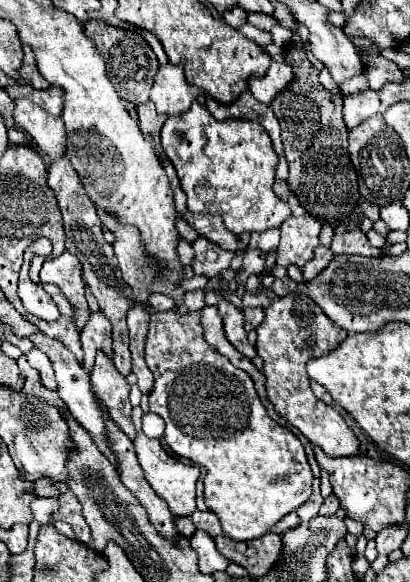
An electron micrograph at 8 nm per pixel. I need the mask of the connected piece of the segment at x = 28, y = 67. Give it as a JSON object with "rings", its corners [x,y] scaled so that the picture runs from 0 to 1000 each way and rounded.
{"rings":[[[59,79],[59,107],[54,107],[54,117],[49,117],[49,131],[59,137],[68,137],[83,151],[117,151],[122,144],[98,131],[93,117],[88,117],[88,103],[83,103],[83,93],[78,93],[78,82],[73,79]]]}

